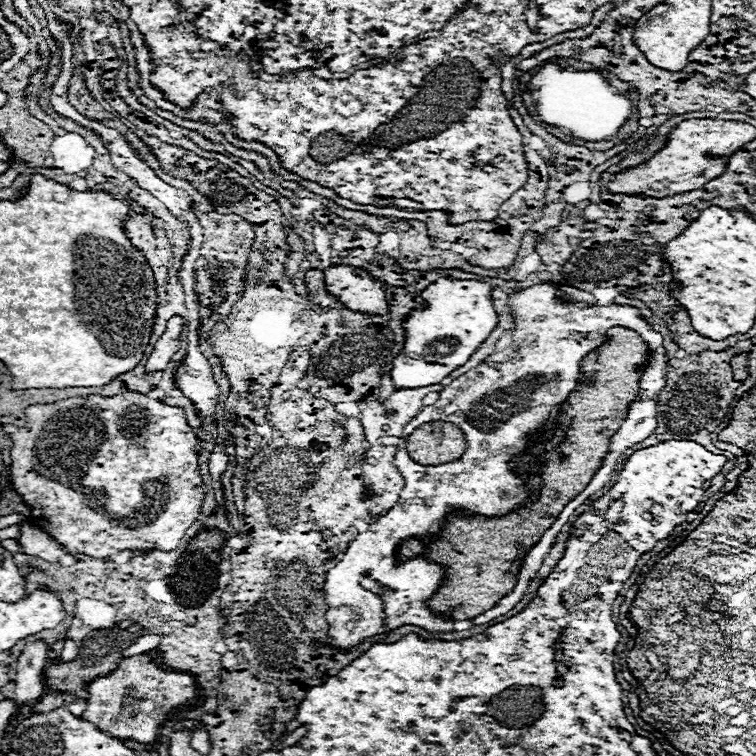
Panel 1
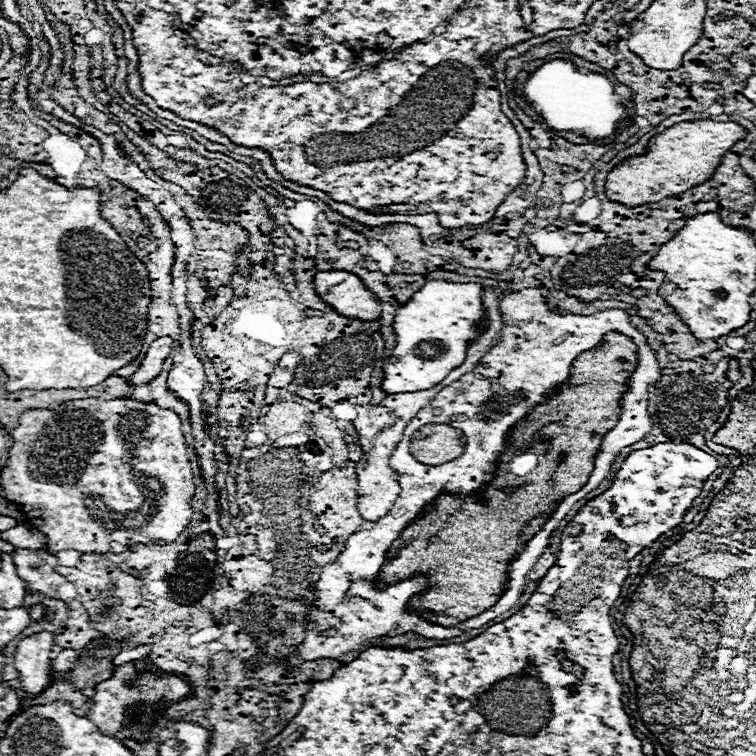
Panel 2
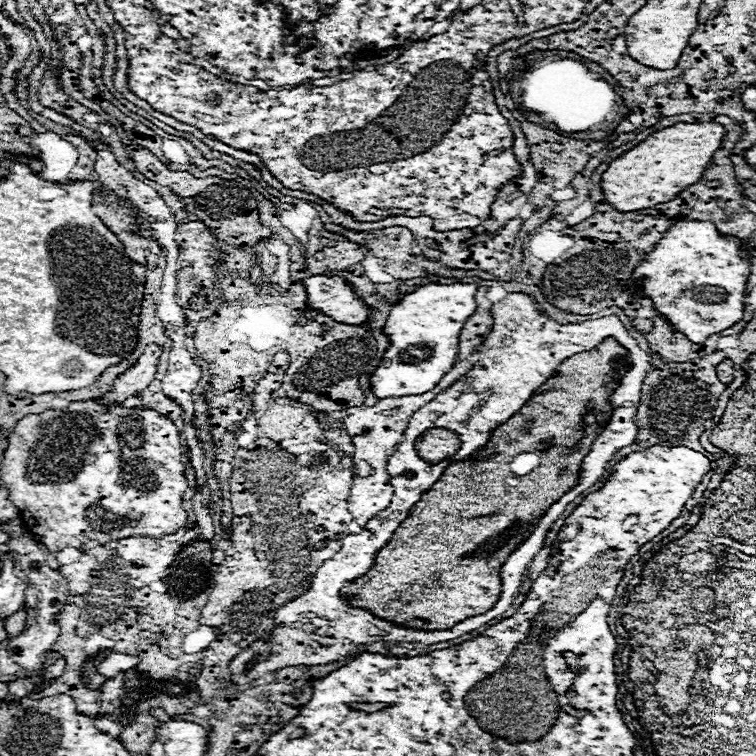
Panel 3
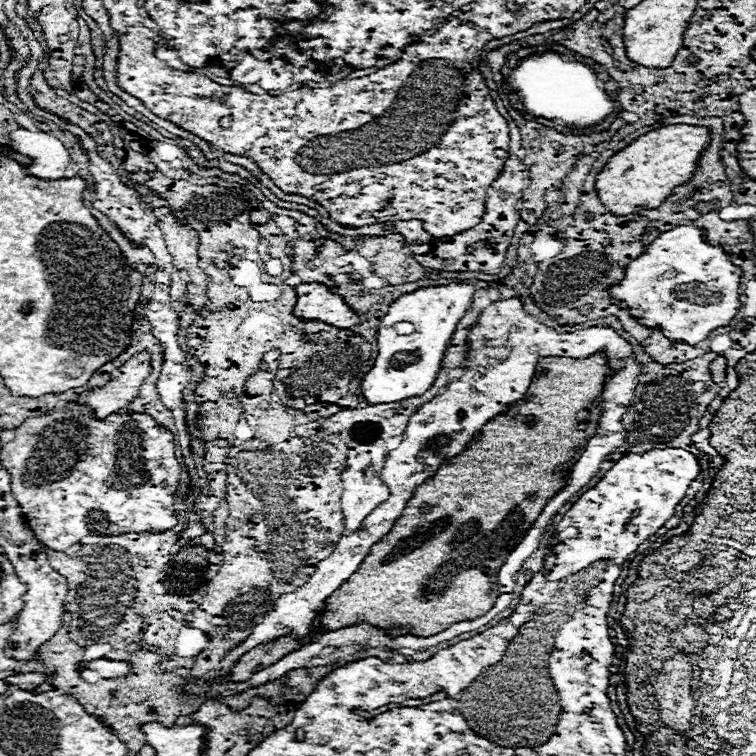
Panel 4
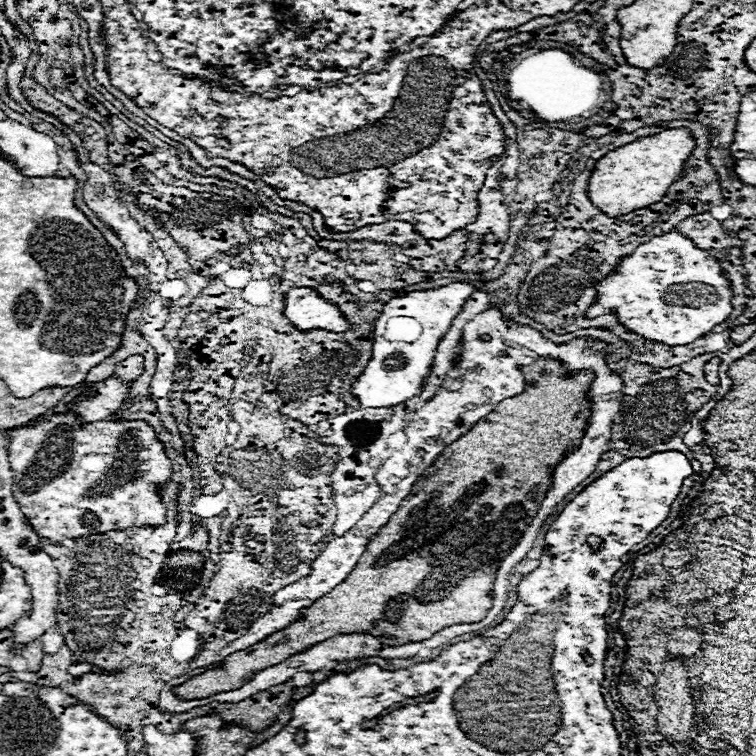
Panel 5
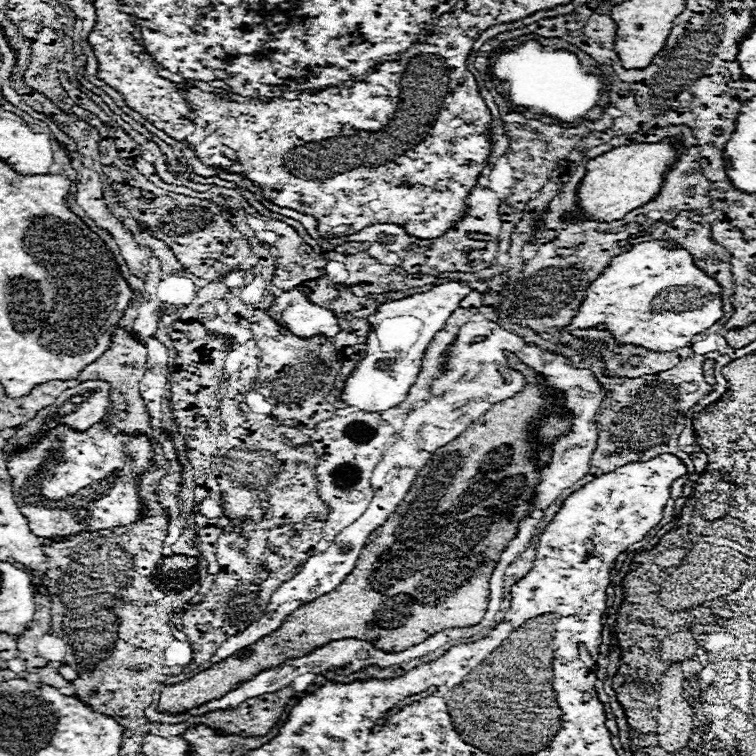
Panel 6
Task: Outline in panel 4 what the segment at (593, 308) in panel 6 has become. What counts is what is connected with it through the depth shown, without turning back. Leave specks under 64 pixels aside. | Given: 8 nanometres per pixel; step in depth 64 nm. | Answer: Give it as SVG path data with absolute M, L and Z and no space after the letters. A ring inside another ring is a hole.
M682 224L646 246L646 252L626 266L626 278L612 286L610 296L624 300L642 324L662 328L666 338L698 344L738 314L740 276L742 268L732 264L724 246L704 242L704 230Z

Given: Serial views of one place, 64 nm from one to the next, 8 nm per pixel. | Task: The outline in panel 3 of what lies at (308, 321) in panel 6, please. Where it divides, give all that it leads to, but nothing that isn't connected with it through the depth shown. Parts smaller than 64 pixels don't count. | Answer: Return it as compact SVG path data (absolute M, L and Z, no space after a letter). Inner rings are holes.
M310 276L304 284L308 304L326 316L346 324L364 324L370 318L370 308L342 276Z

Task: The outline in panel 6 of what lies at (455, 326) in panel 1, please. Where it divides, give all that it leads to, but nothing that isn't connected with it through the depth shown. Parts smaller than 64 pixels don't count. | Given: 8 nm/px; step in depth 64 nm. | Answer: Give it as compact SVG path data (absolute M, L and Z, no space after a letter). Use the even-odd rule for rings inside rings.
M446 282L430 292L412 294L402 300L390 300L378 306L378 312L368 318L372 330L368 334L366 354L360 366L346 378L342 400L358 410L380 412L406 400L412 384L422 368L422 358L436 332L444 328L450 314L460 306L462 298L472 292L470 286L460 282Z

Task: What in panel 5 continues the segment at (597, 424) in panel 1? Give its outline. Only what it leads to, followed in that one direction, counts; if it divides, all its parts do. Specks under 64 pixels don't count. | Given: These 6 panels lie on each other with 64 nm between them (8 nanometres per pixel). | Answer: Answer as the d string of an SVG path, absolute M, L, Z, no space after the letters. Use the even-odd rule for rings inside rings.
M544 356L538 358L532 366L524 368L524 376L526 390L522 394L502 400L494 408L494 414L488 414L468 434L448 446L438 456L434 466L422 474L422 478L410 490L408 498L402 502L398 514L394 514L388 526L372 538L366 552L358 560L358 566L342 584L304 610L302 618L286 630L232 654L220 668L194 676L186 684L176 686L174 692L184 700L192 700L208 698L224 690L234 690L242 686L242 682L248 682L256 672L280 664L288 656L298 654L336 634L370 632L380 636L384 644L396 646L410 640L426 640L442 628L454 624L482 620L492 606L492 582L502 558L516 546L518 538L534 520L550 488L550 472L562 462L564 456L580 446L580 438L586 432L586 420L592 408L592 402L586 396L588 388L594 384L592 370L580 370L578 374L570 376L562 368L560 360Z

